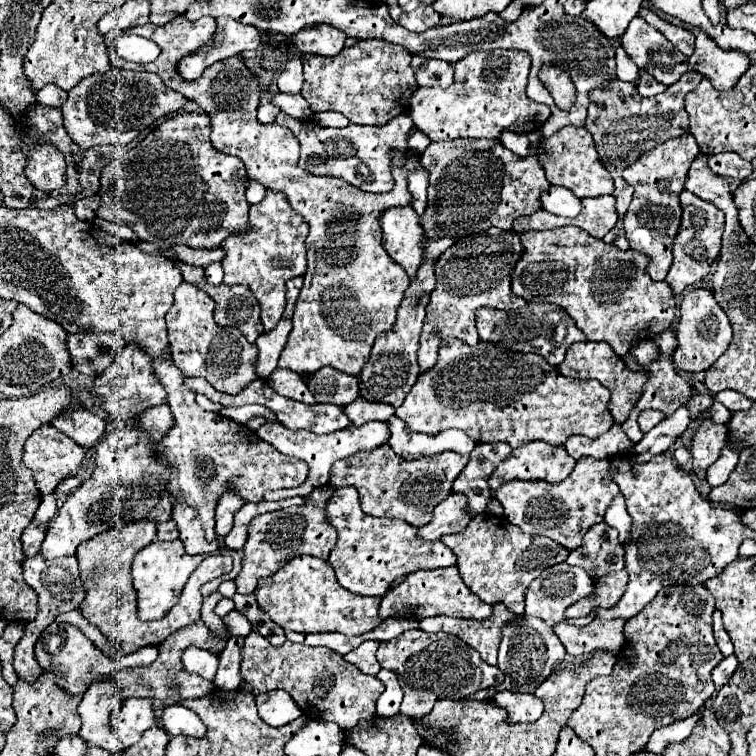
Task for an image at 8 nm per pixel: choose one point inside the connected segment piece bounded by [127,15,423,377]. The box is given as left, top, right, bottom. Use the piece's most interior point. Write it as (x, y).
(352, 289)

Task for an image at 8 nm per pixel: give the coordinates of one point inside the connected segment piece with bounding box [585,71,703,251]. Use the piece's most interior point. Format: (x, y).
(624, 124)

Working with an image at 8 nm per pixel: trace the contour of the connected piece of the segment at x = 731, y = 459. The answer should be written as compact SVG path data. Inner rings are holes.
M731 443L721 451L721 457L713 463L713 467L707 469L707 483L711 487L719 487L727 481L727 477L731 475L731 471L735 469L737 465L737 457L739 457L739 451L735 451L731 447Z

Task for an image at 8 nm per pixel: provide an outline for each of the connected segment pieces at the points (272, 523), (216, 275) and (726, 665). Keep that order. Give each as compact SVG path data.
M331 485L319 487L319 489L311 491L311 495L305 497L305 505L265 513L251 521L249 539L243 547L243 567L241 567L239 575L235 577L237 593L243 593L243 595L253 593L255 583L259 579L279 571L295 555L311 555L317 559L329 557L329 551L333 549L333 545L337 541L337 531L333 525L329 525L327 515L325 515L325 507L327 507L327 501L331 499L333 491L335 489Z
M211 263L211 267L205 269L205 281L211 285L223 283L223 267L221 263Z
M735 655L725 657L725 659L723 659L715 669L713 669L713 681L715 681L715 687L721 689L721 687L731 679L733 671L737 669L737 665L739 665L739 661L737 661Z

